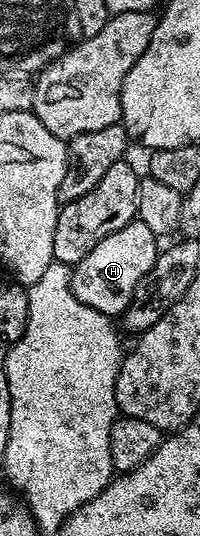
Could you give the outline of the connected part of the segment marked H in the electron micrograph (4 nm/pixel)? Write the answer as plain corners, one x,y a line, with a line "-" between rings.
139,221
122,225
122,229
118,229
118,233
110,233
110,237
102,237
102,241
98,241
98,245
94,245
94,249
90,249
90,253
72,267
74,297
103,315
123,316
138,285
154,265
158,254
156,243
158,236
150,233
150,228

